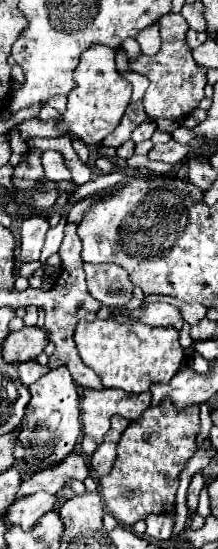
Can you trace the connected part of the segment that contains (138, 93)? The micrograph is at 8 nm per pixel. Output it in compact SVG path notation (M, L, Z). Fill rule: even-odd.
M121 71L121 75L133 85L133 97L131 97L131 101L141 101L145 89L149 87L149 79L143 77L143 75L139 75L139 73L133 73L133 71Z

